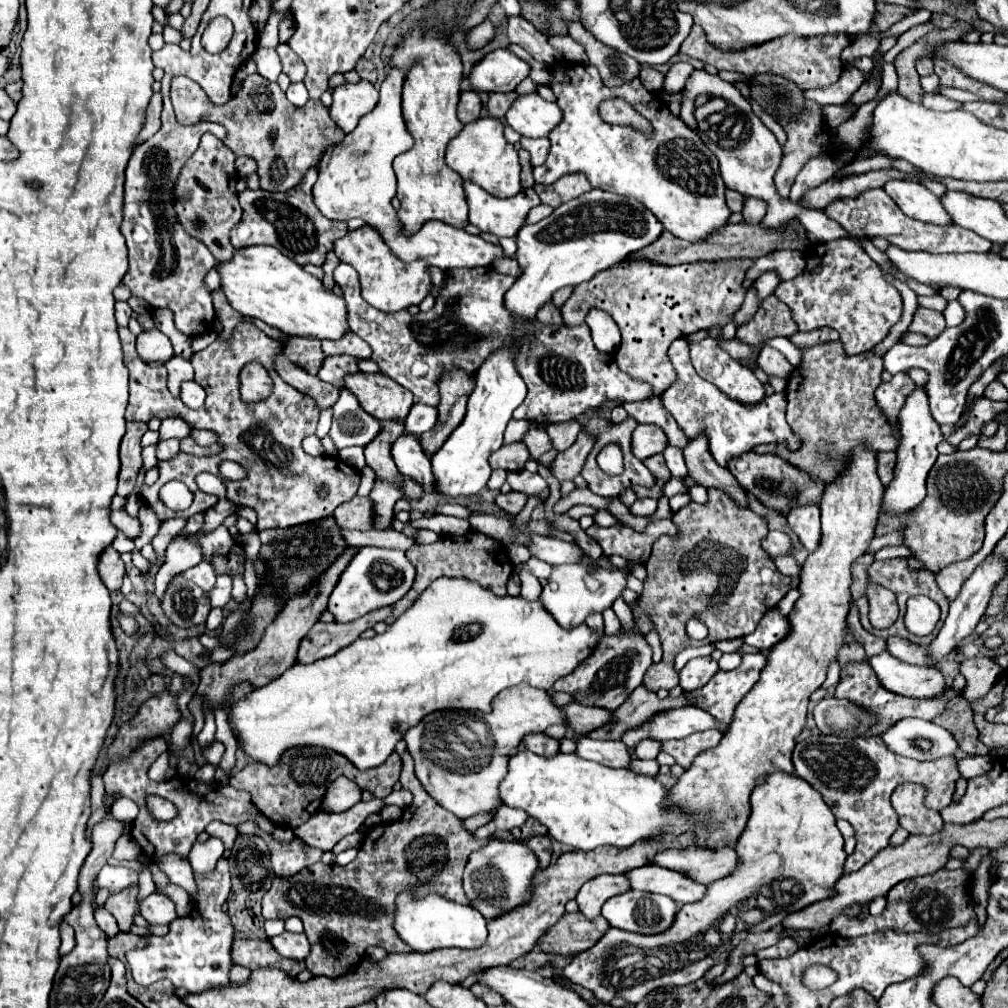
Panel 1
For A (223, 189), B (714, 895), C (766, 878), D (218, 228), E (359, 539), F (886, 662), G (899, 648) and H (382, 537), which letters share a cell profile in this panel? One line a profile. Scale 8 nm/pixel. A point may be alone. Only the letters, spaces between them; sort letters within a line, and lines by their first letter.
A D
B C
E H
F
G

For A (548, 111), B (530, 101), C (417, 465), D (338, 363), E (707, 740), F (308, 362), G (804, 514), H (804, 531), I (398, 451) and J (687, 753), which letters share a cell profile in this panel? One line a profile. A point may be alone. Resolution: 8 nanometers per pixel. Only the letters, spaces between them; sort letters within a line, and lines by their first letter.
A B
C I
D
E J
F
G H

